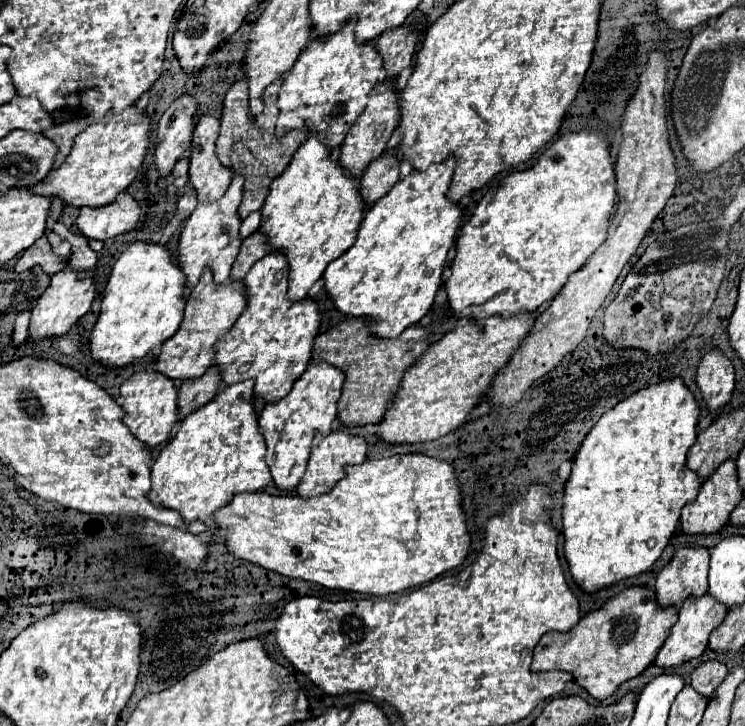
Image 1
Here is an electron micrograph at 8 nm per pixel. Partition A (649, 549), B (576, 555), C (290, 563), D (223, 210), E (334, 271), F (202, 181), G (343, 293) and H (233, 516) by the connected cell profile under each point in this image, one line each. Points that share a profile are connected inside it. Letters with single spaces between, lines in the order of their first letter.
A B
C H
D
E G
F

